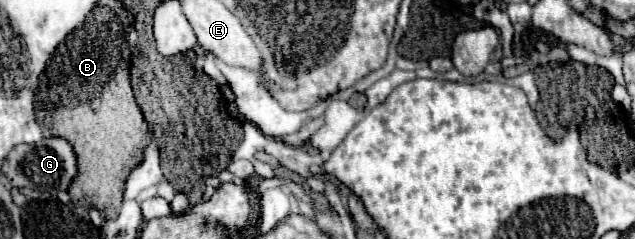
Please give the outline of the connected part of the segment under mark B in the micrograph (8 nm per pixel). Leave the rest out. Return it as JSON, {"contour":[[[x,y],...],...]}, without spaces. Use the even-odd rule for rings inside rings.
{"contour":[[[120,16],[88,18],[82,26],[66,36],[66,50],[60,50],[60,46],[56,48],[56,60],[52,64],[48,62],[52,70],[44,70],[44,74],[40,74],[40,86],[34,98],[36,122],[46,126],[52,136],[68,140],[74,148],[78,160],[78,176],[68,188],[72,204],[76,208],[96,208],[108,220],[118,216],[124,198],[126,178],[142,162],[146,142],[150,140],[148,124],[142,116],[140,106],[134,100],[134,92],[130,86],[130,48],[126,38],[118,38],[118,34],[124,34],[124,28],[120,26]]]}

